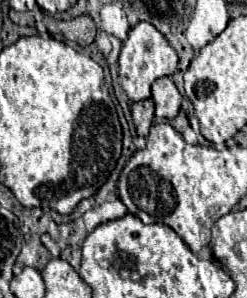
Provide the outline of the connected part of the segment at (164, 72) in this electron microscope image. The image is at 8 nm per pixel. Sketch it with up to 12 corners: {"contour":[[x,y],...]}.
{"contour":[[148,22],[128,32],[120,86],[132,102],[172,76],[178,56]]}

